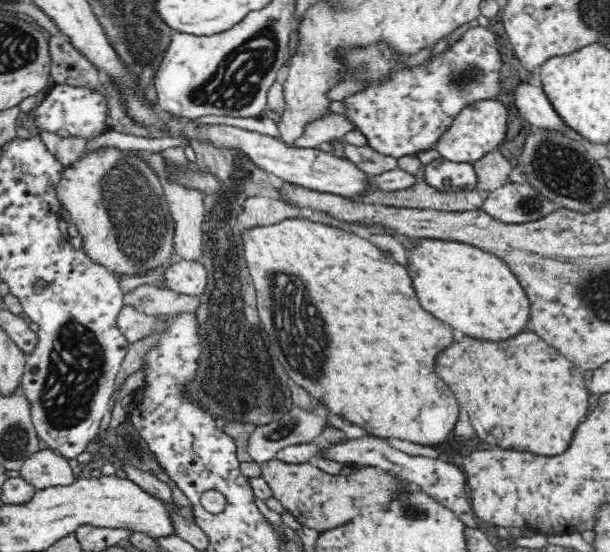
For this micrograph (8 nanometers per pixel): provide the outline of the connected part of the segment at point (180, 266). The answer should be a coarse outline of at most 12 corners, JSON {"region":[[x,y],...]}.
{"region":[[178,259],[165,272],[169,290],[200,297],[201,261]]}

